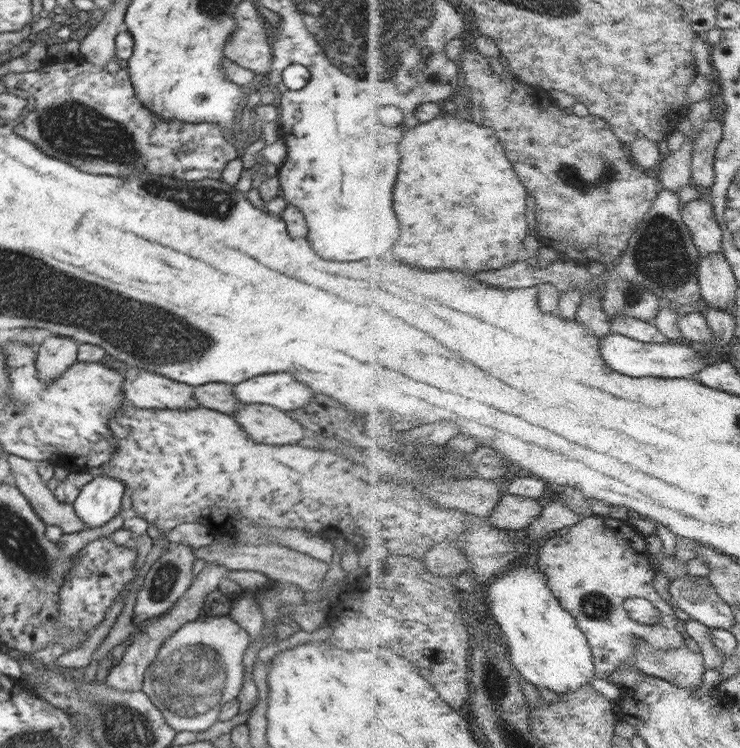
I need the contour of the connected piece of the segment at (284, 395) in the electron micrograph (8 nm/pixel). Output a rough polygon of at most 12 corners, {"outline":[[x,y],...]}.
{"outline":[[287,372],[233,385],[246,405],[296,410],[316,398]]}

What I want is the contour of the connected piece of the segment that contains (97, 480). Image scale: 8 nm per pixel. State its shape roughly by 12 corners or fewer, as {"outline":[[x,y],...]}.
{"outline":[[94,477],[71,505],[87,528],[121,512],[124,483]]}

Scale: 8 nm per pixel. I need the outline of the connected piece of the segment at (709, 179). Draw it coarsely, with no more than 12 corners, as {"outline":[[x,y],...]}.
{"outline":[[713,118],[695,140],[694,185],[716,184],[724,121]]}

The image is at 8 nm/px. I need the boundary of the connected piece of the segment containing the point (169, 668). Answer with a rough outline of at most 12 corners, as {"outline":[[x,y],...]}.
{"outline":[[204,616],[169,636],[141,691],[204,732],[243,686],[248,632]]}

